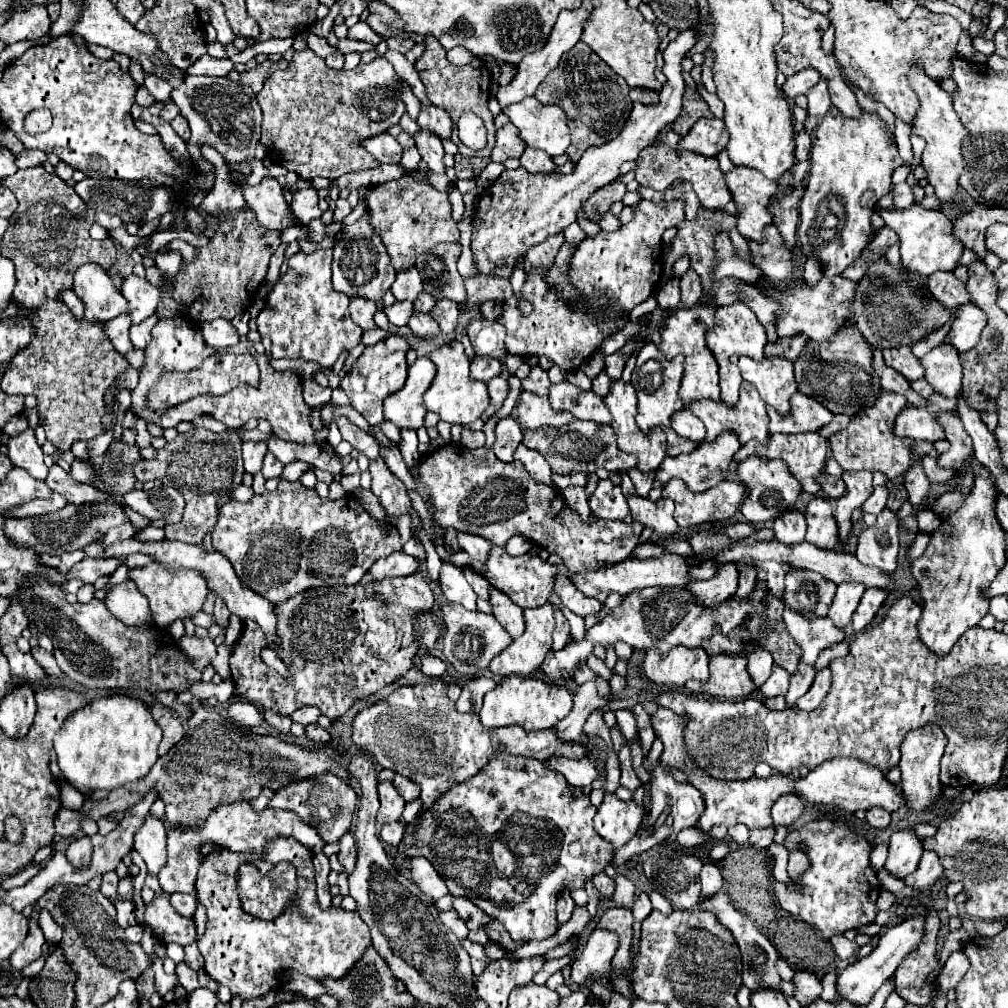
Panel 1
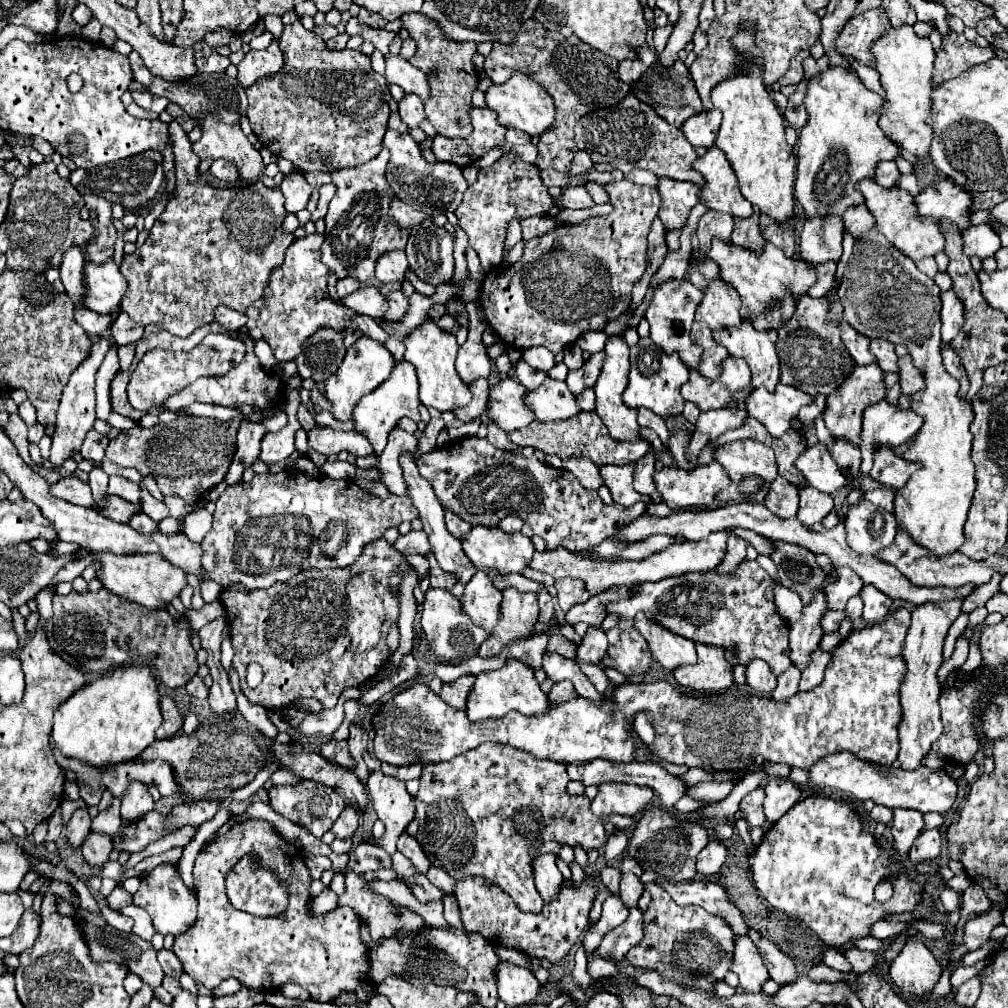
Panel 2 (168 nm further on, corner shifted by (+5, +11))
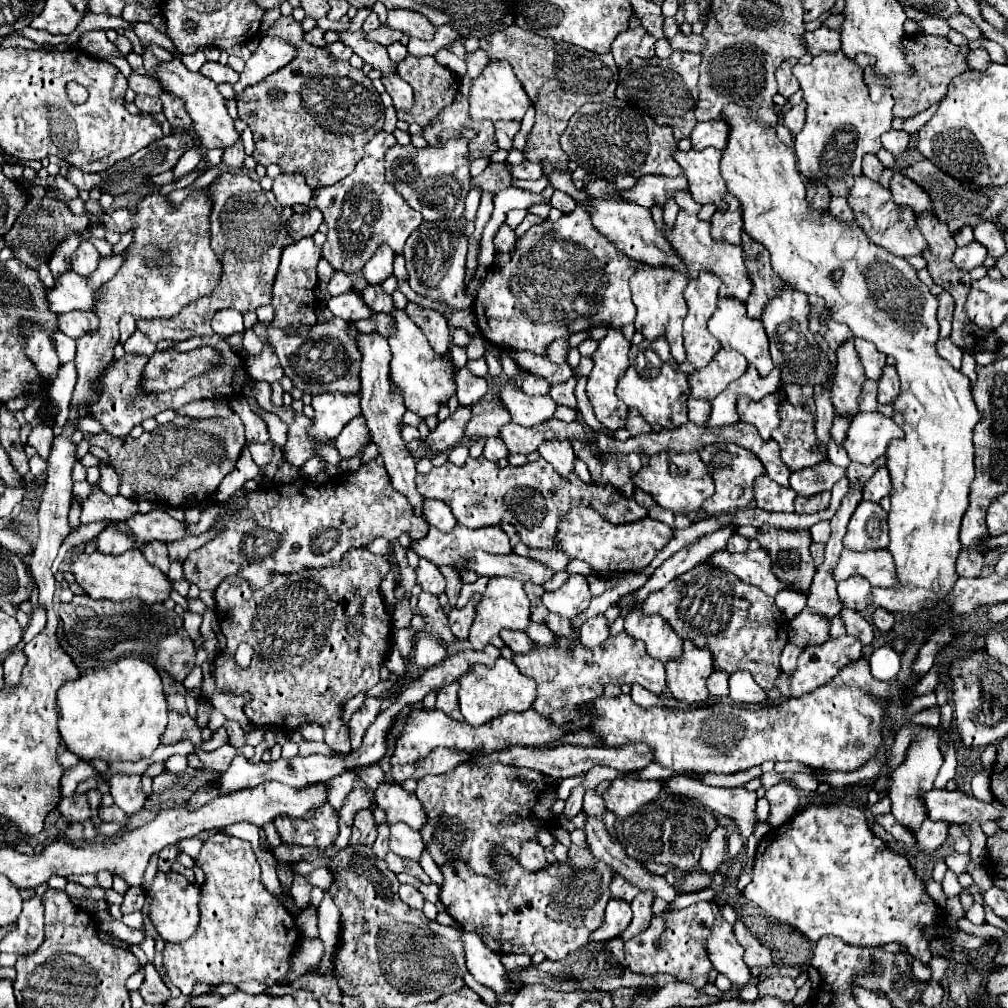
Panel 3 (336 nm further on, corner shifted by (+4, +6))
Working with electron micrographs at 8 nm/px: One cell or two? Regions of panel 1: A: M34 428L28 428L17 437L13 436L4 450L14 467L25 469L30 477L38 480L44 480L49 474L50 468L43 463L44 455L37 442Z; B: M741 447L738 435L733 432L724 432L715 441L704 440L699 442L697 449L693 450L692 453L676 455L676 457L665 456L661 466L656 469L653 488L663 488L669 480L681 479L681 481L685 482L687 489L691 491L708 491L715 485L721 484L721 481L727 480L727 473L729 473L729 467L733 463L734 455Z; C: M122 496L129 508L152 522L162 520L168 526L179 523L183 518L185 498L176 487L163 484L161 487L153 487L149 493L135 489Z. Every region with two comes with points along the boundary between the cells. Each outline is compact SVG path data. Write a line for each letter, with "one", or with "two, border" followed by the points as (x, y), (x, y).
A: one
B: one
C: one

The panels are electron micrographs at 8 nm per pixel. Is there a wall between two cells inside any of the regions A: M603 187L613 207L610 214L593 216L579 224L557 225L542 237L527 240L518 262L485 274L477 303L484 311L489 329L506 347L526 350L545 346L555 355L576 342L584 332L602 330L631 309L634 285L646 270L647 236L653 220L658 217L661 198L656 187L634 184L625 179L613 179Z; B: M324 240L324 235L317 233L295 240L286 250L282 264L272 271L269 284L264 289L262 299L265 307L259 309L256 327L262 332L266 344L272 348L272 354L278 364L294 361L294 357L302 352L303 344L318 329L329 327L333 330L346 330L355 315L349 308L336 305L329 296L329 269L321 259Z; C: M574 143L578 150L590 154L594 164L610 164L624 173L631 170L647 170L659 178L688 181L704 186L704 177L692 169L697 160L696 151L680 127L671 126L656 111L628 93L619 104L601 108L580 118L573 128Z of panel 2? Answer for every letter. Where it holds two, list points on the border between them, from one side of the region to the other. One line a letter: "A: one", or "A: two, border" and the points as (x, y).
A: one
B: one
C: one

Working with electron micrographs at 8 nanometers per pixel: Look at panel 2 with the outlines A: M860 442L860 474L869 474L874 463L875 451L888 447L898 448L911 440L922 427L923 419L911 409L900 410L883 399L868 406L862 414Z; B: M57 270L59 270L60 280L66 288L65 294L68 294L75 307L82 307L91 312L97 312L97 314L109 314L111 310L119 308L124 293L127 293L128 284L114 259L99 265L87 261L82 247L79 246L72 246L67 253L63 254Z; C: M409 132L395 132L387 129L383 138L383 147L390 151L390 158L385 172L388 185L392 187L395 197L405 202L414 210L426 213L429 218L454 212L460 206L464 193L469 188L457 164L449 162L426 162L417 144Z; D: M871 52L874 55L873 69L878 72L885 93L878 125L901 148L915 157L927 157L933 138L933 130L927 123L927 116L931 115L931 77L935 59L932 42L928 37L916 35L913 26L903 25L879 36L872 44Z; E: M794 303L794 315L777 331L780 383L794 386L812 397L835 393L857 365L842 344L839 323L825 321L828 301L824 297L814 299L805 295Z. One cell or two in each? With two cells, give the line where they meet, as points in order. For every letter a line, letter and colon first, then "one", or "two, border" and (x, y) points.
A: one
B: two, border (86, 260), (82, 268), (84, 295), (79, 301), (79, 306)
C: one
D: one
E: one

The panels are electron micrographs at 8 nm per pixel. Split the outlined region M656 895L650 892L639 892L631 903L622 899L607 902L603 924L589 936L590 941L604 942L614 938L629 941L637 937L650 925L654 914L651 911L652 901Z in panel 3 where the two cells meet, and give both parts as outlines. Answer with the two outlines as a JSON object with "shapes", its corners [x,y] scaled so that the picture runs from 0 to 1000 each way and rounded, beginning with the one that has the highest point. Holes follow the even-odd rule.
{"shapes":[[[[634,885],[630,892],[626,893],[627,913],[622,922],[616,925],[615,932],[618,932],[618,935],[624,934],[627,930],[632,930],[644,920],[645,914],[649,909],[646,899],[650,891],[651,888],[645,887],[645,885]]],[[[608,892],[602,895],[598,917],[584,929],[585,934],[599,935],[615,931],[616,925],[626,917],[627,902],[622,894]]]]}

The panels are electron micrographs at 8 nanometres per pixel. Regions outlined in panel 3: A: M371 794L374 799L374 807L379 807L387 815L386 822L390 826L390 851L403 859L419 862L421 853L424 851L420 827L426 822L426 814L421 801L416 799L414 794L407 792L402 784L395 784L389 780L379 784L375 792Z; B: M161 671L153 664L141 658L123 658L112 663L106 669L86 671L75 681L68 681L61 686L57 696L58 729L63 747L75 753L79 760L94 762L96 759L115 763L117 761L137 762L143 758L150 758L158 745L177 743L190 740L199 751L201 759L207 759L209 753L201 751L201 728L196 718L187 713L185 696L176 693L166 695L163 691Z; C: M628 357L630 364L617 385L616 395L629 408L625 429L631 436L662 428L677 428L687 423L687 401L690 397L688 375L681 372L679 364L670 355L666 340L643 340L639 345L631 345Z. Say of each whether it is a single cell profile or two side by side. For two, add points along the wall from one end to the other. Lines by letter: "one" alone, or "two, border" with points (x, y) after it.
A: two, border (389, 825), (403, 822), (411, 828), (419, 830)
B: two, border (166, 695), (167, 722), (164, 731), (160, 735), (160, 743)
C: two, border (629, 408), (634, 408), (652, 429)

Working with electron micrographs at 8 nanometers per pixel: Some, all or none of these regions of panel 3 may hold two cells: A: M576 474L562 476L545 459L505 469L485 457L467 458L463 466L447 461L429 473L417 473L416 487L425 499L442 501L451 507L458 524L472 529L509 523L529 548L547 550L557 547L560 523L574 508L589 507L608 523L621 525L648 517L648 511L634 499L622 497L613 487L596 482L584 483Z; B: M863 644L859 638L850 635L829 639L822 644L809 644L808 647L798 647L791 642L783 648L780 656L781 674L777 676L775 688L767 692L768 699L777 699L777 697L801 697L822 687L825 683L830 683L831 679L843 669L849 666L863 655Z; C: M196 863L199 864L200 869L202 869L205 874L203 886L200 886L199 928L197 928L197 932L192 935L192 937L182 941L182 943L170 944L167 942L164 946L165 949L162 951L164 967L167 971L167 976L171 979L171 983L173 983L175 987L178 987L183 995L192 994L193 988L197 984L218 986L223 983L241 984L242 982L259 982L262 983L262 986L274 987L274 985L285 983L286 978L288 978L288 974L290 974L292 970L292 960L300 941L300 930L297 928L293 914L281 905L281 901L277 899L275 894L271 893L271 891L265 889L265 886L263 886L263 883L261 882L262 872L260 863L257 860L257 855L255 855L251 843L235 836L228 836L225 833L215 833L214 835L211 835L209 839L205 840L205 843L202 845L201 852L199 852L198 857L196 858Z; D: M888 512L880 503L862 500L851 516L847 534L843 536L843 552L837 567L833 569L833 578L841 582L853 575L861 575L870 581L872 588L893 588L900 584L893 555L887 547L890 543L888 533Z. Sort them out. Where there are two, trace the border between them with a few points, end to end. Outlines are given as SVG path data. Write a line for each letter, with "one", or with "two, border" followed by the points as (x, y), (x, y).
A: one
B: two, border (803, 648), (792, 673), (786, 677), (781, 674)
C: one
D: two, border (844, 548), (857, 551), (886, 548)

